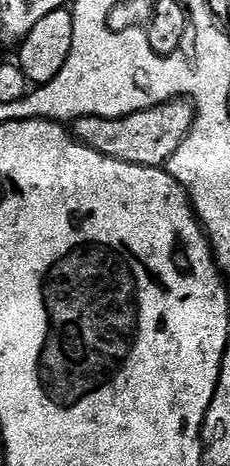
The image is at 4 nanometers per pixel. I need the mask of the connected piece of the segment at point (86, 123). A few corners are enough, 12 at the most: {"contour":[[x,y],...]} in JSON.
{"contour":[[175,99],[123,117],[79,117],[100,155],[157,169],[193,126]]}

